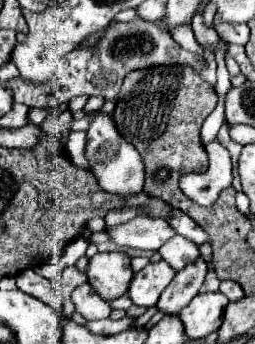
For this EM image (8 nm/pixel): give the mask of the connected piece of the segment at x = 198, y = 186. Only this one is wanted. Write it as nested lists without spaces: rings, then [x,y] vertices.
[[[218,140],[206,144],[206,152],[210,160],[206,172],[184,174],[179,181],[180,190],[200,206],[212,206],[218,200],[220,192],[232,184],[230,152]]]

